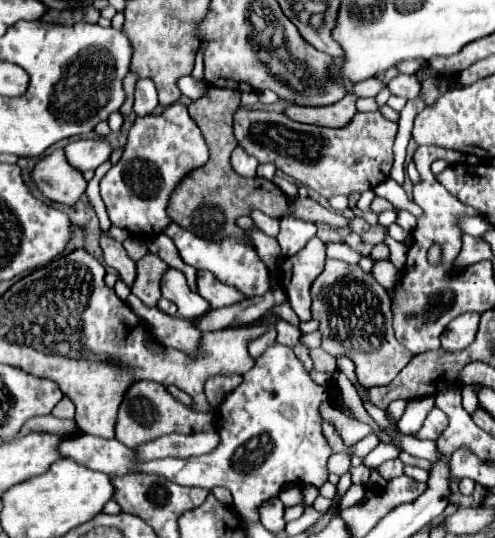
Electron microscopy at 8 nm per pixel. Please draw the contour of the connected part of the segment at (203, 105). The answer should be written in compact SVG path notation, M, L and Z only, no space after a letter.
M212 87L210 93L194 103L188 105L190 115L198 123L202 137L208 145L210 159L204 167L192 169L172 191L170 203L166 207L168 217L178 223L180 227L192 231L200 239L206 241L222 241L226 237L242 239L244 231L236 227L236 217L248 215L250 209L260 209L270 217L282 219L286 215L292 215L296 219L304 219L310 223L330 223L336 227L346 227L348 219L340 213L324 209L320 203L316 203L310 197L298 197L292 203L286 199L286 195L280 191L278 185L266 179L244 179L240 177L232 165L230 165L230 153L238 145L234 139L234 113L240 107L240 93L234 89L222 89Z

